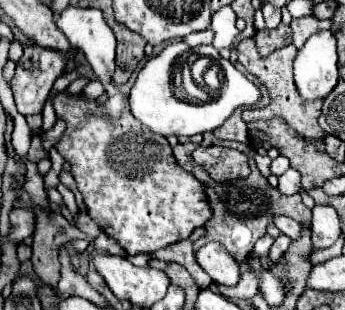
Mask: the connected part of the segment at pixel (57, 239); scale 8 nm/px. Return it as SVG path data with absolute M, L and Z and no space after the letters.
M32 207L36 213L36 231L34 231L34 243L32 243L32 265L34 273L40 277L42 283L46 283L50 289L56 289L58 293L58 279L60 279L60 261L58 261L58 247L66 245L74 239L84 239L89 243L94 238L78 231L66 217L50 213L46 215L38 207Z

